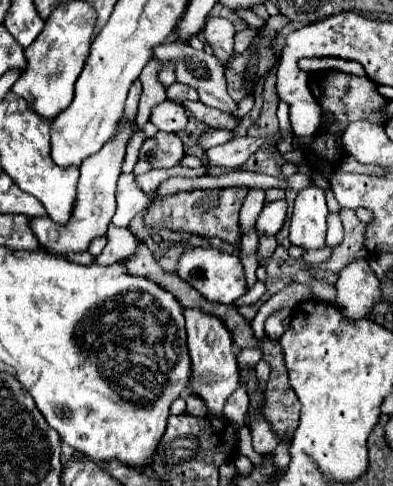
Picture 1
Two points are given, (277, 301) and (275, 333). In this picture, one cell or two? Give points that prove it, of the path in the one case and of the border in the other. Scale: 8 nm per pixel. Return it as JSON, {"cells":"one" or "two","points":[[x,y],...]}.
{"cells":"two","points":[[266,337],[264,331],[265,320],[271,314],[277,312],[277,310],[281,310],[281,308],[289,307],[293,310]]}

